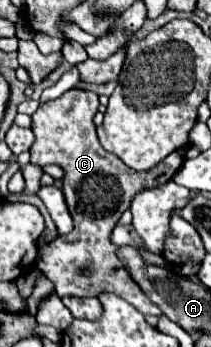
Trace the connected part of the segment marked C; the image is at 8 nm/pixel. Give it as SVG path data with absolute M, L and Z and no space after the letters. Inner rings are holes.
M70 89L58 99L42 103L32 115L32 131L36 135L36 141L30 149L32 163L54 163L62 167L62 193L74 219L74 229L68 235L58 235L52 243L40 249L36 265L54 283L58 297L98 297L100 293L108 291L128 301L142 315L160 317L162 311L154 303L150 303L144 291L134 283L134 279L130 279L126 265L118 257L120 247L110 241L110 235L122 213L130 207L134 195L138 195L138 191L168 183L182 165L182 157L178 153L170 153L150 171L134 171L126 167L114 153L108 153L100 145L96 127L92 123L96 111L96 93ZM80 265L88 265L90 273L80 273Z

